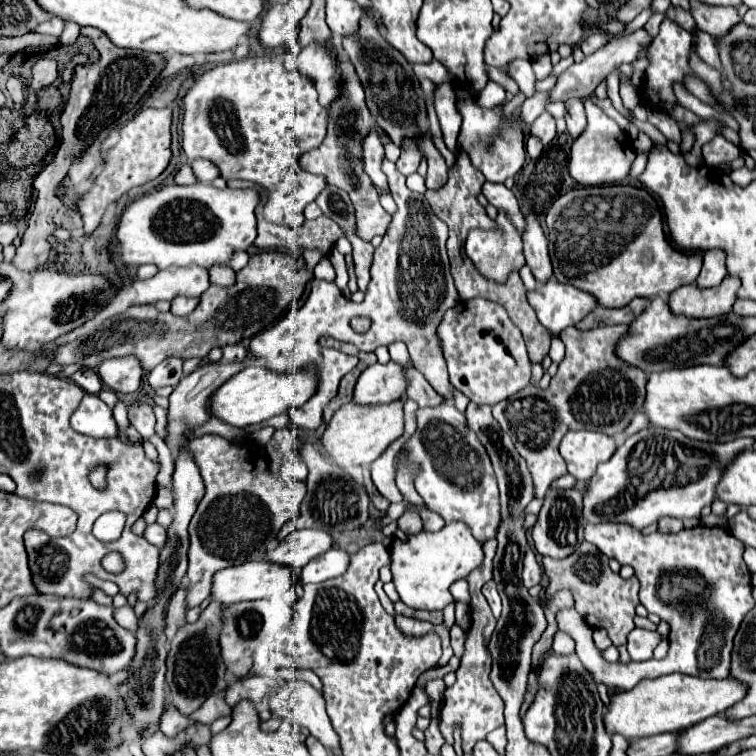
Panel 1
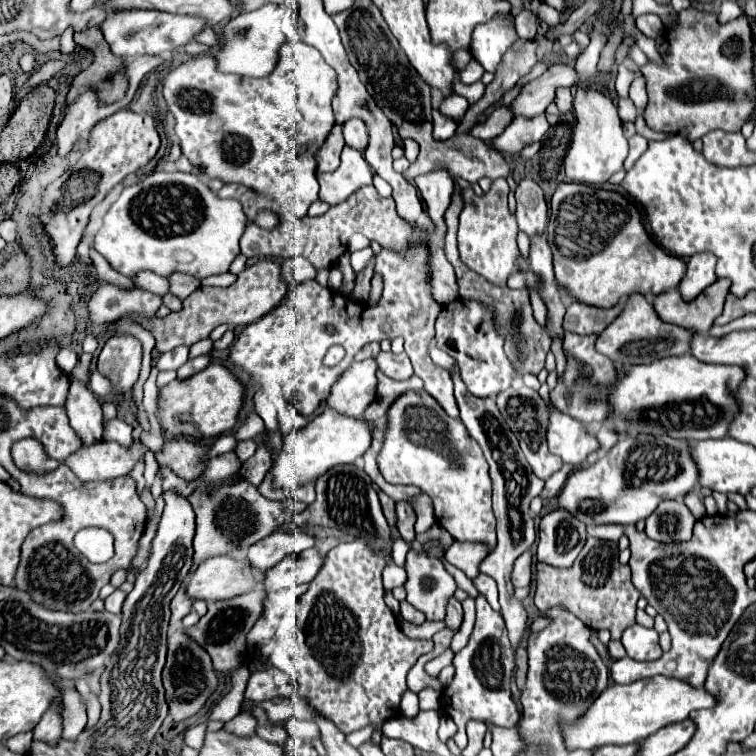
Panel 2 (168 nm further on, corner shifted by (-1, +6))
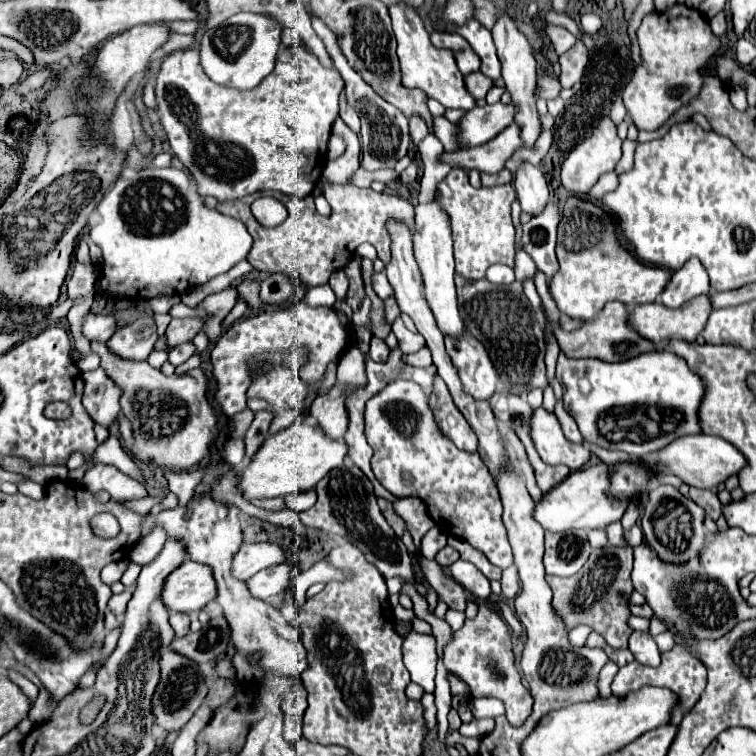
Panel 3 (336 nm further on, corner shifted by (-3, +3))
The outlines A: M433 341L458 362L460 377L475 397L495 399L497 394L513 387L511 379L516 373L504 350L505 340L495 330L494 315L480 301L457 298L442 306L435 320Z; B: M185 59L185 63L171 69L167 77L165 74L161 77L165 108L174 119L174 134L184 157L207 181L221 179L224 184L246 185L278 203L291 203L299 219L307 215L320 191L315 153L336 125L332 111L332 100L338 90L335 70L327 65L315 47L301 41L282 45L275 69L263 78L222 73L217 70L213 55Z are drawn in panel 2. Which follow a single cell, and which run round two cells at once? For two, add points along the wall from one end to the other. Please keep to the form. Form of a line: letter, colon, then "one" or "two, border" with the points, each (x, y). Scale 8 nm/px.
A: one
B: one

